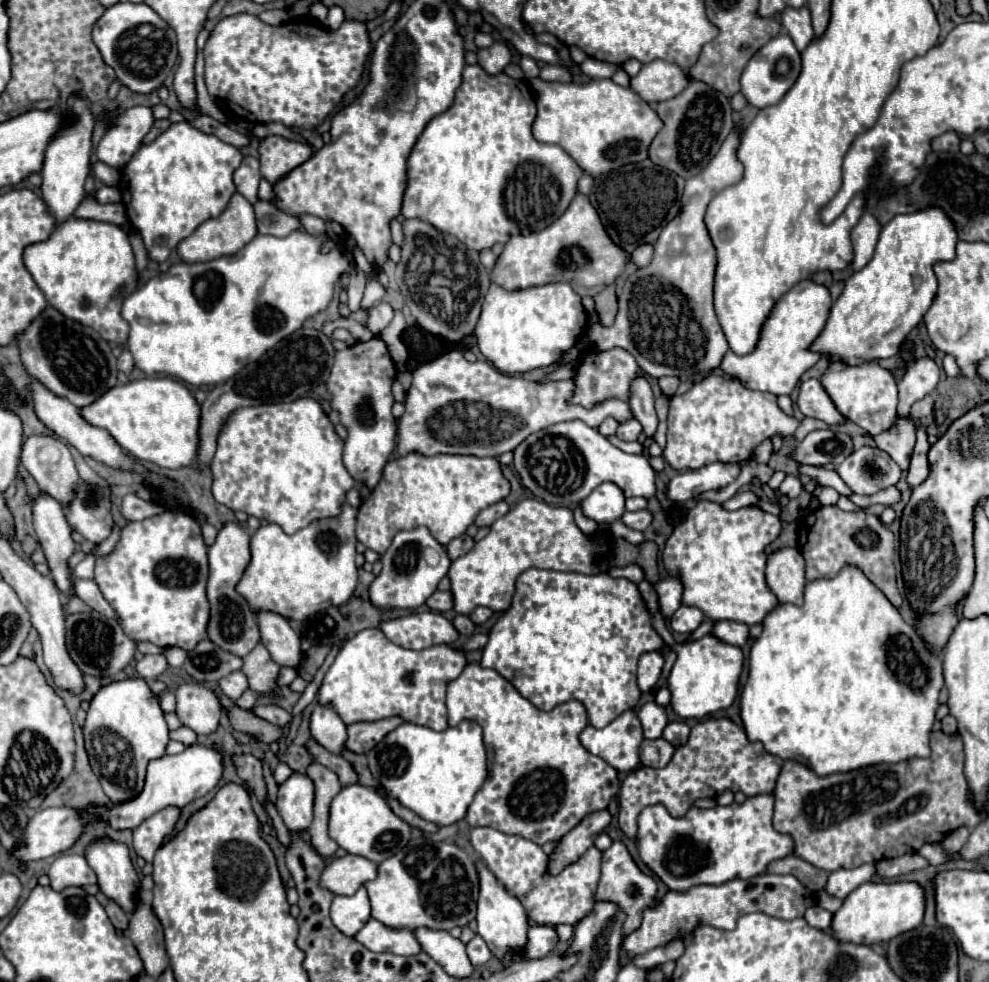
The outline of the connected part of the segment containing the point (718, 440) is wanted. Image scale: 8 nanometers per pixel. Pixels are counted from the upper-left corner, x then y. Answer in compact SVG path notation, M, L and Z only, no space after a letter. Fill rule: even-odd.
M707 376L689 392L671 396L667 420L665 462L673 470L701 468L711 462L737 462L753 456L753 450L773 434L791 434L799 422L781 412L777 396L745 388L739 380Z

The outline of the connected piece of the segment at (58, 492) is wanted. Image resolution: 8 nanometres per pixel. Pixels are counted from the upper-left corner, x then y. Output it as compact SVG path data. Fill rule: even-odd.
M29 436L27 442L25 442L25 446L23 446L23 452L21 452L21 464L35 478L35 482L39 484L41 490L49 492L63 506L67 506L73 500L79 476L77 476L75 462L73 462L71 452L65 446L65 442L61 442L61 440L53 438L53 436Z

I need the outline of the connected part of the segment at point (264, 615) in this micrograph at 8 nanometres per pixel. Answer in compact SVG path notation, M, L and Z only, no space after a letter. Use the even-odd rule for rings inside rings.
M257 612L257 624L261 632L261 642L269 650L271 658L279 666L299 666L301 664L301 646L299 638L289 626L289 622L277 612Z

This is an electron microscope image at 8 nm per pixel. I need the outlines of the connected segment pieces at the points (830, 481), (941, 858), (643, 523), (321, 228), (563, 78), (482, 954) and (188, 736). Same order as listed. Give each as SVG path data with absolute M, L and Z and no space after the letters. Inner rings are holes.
M799 466L799 474L811 476L821 486L831 486L831 488L835 488L843 496L851 494L849 486L839 478L839 474L835 470L827 470L827 468L819 468L819 466Z
M925 844L925 846L921 846L917 850L917 854L925 856L935 866L943 866L945 864L945 852L943 852L943 848L939 844Z
M639 510L639 512L625 512L621 516L621 520L623 520L623 524L627 524L633 530L645 530L651 524L653 516L649 510Z
M307 214L297 216L297 218L299 218L301 226L303 226L309 234L327 234L327 230L325 230L325 222L323 222L321 218L317 218L317 216L307 216Z
M545 66L545 68L541 70L539 78L545 80L545 82L571 82L573 76L571 76L569 70L565 70L565 68L559 68L559 66Z
M475 934L475 938L471 942L467 942L467 956L473 966L483 966L491 958L491 950L487 948L485 940Z
M181 726L181 728L177 728L177 730L171 730L171 732L169 732L169 738L171 738L171 740L179 740L179 742L183 742L185 746L191 746L191 744L197 740L197 734L195 734L193 730L189 730L187 726Z

